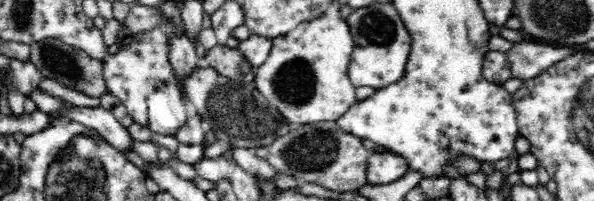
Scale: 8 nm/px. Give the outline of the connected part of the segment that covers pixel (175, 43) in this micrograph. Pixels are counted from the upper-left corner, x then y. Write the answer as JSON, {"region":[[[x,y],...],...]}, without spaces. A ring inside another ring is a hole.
{"region":[[[186,33],[173,35],[168,42],[168,57],[174,75],[183,78],[192,71],[192,68],[201,64],[199,53]]]}

